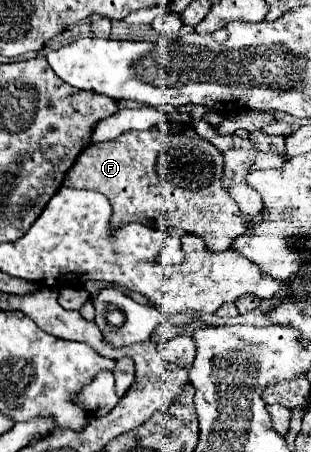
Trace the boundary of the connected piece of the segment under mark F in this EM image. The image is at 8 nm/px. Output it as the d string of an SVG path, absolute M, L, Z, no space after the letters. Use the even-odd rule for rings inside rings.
M162 124L162 130L160 126L154 126L144 132L124 132L114 140L90 146L76 158L74 166L68 170L64 186L102 192L112 206L112 230L118 230L128 222L138 222L162 232L168 228L182 228L188 234L200 236L212 252L226 250L234 238L242 236L248 230L244 226L238 204L232 202L232 196L222 188L220 150L216 150L208 140L200 138L188 124L186 132L178 128L178 134L168 134L168 124Z

